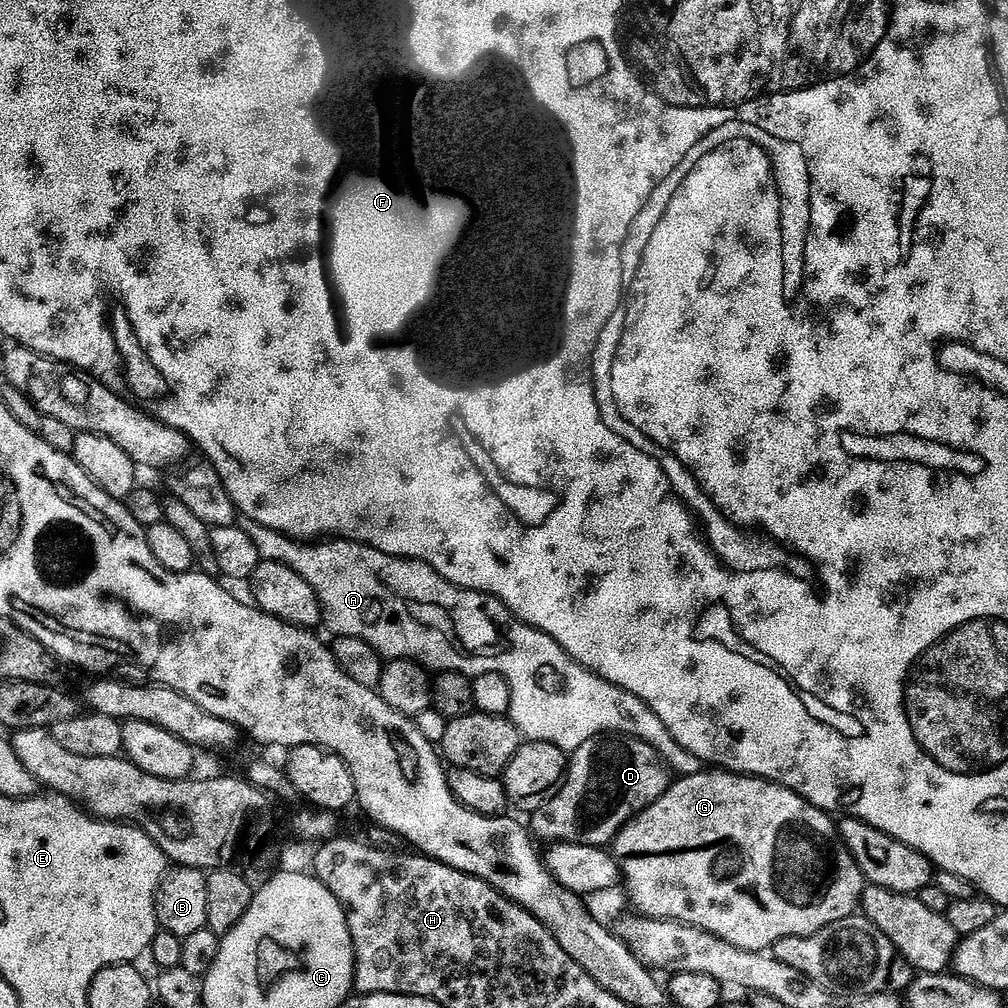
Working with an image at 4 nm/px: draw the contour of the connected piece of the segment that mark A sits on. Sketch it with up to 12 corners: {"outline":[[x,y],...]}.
{"outline":[[257,520],[261,560],[318,594],[333,637],[388,660],[497,672],[525,741],[605,734],[702,761],[557,640],[423,560]]}

